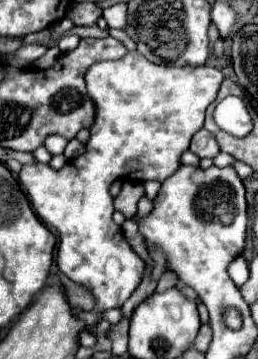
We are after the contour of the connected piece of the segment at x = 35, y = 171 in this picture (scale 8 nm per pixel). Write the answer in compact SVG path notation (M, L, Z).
M130 51L126 57L118 61L94 63L86 73L88 95L96 105L96 121L94 127L90 127L88 151L78 159L69 160L60 171L54 171L50 165L44 163L32 163L21 168L18 178L24 185L29 200L32 201L32 209L46 225L50 225L50 229L58 233L60 271L74 283L90 289L90 293L94 295L96 305L92 311L74 309L76 319L84 321L90 333L96 333L96 327L104 319L104 313L108 309L122 307L122 303L140 285L144 273L144 261L134 253L122 229L112 221L115 211L114 198L110 194L112 181L168 179L180 167L180 155L188 149L192 135L204 127L204 111L216 99L222 81L224 81L222 71L212 65L200 65L200 67L156 65L150 63L144 55L138 55L138 51Z

